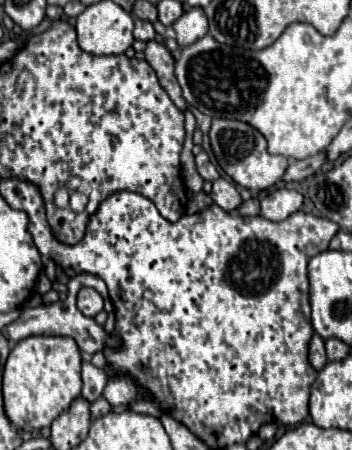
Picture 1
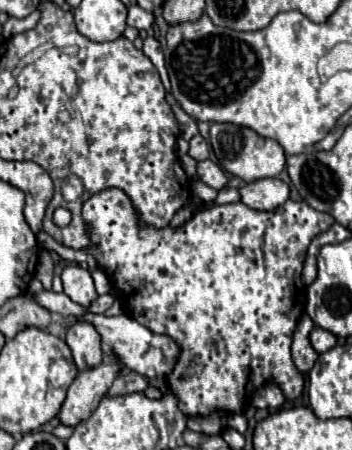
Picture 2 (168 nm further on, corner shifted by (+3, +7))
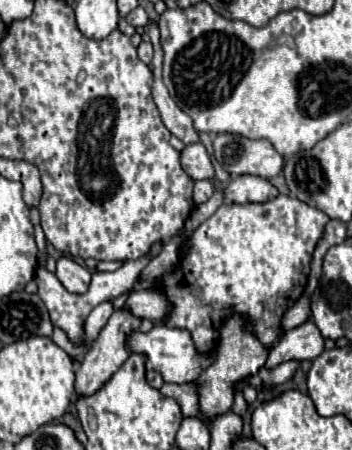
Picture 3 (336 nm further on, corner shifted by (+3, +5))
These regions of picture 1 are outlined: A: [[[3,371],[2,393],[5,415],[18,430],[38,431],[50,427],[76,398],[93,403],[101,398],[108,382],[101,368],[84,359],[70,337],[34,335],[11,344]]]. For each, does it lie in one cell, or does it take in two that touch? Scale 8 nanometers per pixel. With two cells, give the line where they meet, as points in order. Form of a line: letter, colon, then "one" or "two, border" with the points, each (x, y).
A: two, border (84, 359), (81, 362), (80, 371), (80, 396)

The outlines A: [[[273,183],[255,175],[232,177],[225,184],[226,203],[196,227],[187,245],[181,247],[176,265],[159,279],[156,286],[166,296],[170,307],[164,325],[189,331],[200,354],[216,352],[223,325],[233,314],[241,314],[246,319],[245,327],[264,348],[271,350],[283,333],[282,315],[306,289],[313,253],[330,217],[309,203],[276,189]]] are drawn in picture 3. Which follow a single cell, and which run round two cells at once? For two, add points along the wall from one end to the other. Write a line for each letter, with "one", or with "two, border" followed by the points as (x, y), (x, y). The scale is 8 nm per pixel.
A: two, border (282, 193), (266, 202), (226, 203)

